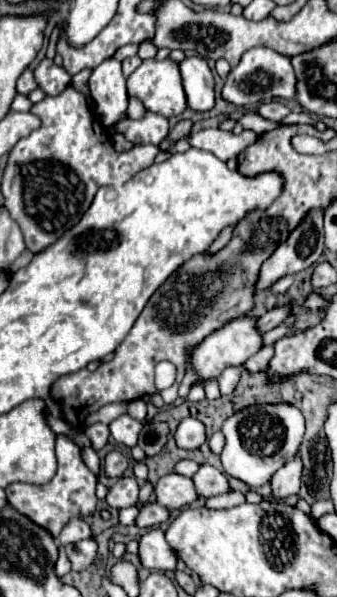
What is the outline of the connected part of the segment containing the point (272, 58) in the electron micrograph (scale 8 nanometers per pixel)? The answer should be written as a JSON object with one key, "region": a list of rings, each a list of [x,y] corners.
{"region":[[[253,48],[245,52],[239,66],[231,70],[223,86],[223,98],[237,106],[255,104],[255,102],[271,102],[273,98],[295,100],[295,94],[297,94],[297,78],[291,66],[291,58],[271,48]]]}

